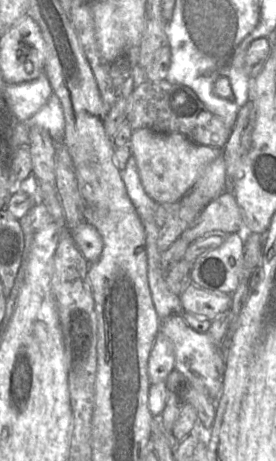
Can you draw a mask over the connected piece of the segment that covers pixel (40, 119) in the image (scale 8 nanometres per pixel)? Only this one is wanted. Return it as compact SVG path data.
M55 93L49 97L46 104L26 122L29 128L38 126L45 129L55 144L63 142L65 119L60 100Z

